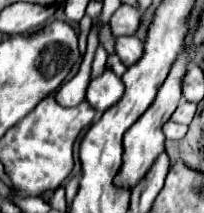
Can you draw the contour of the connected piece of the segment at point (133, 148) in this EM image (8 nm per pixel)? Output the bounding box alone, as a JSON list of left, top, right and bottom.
[114,51,188,189]

